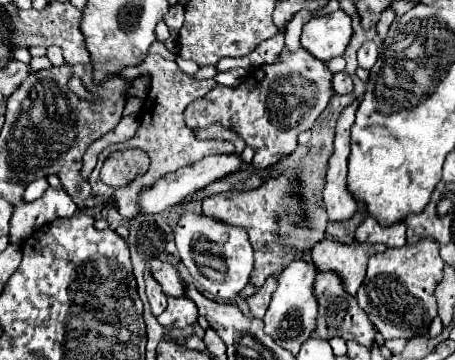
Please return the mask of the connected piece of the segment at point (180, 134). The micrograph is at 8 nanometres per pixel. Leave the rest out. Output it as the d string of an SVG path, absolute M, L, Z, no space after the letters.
M151 53L145 57L145 63L137 65L137 67L125 67L125 71L121 71L121 73L123 75L145 75L145 73L151 75L151 89L149 89L149 95L147 95L145 105L143 105L141 115L139 115L141 117L141 127L139 127L139 131L133 139L117 145L119 149L131 149L131 147L145 149L151 157L151 167L145 175L139 175L129 185L117 187L117 191L115 191L115 187L109 187L109 185L101 183L101 179L99 179L99 169L101 169L101 163L103 163L103 153L101 153L99 161L97 161L97 167L93 169L93 173L89 177L89 185L91 185L93 195L109 199L113 203L113 207L119 209L119 213L123 217L133 219L133 217L139 215L139 209L135 205L139 189L143 189L147 185L153 185L159 177L163 177L167 173L173 173L179 167L191 165L203 159L205 155L231 155L235 153L235 146L229 141L199 141L195 137L195 133L191 133L191 129L183 121L185 107L193 99L199 99L205 93L209 93L215 87L213 79L195 81L191 75L185 75L183 71L179 71L179 67L175 65L173 59L165 59L161 55L151 55Z

